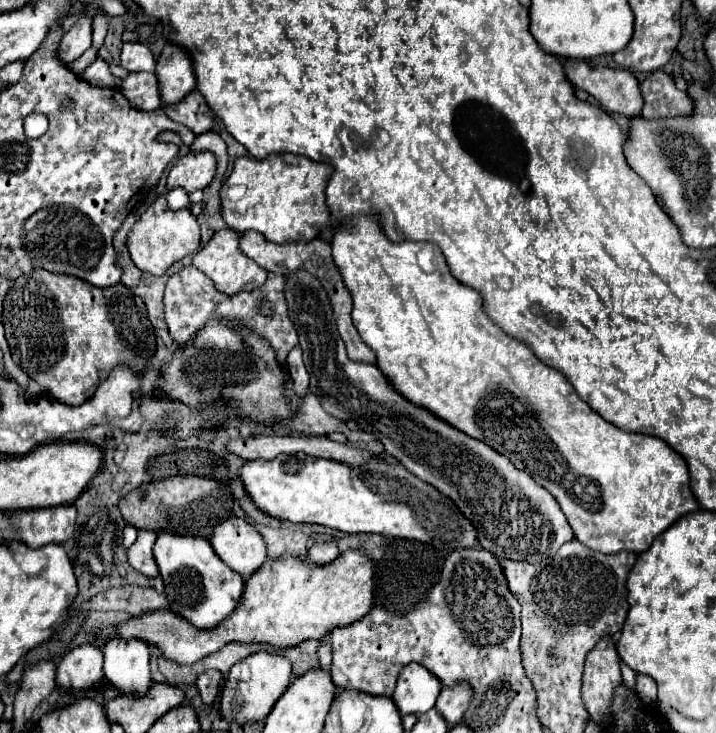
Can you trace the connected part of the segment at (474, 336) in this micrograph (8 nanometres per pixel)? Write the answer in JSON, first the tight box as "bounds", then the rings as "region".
{"bounds":[331,215,699,556],"region":[[[357,215],[337,225],[331,239],[331,253],[345,287],[351,297],[355,295],[351,311],[353,323],[361,339],[373,349],[381,373],[395,385],[393,389],[413,405],[427,409],[465,435],[487,443],[507,455],[515,467],[527,471],[535,483],[551,491],[581,543],[599,553],[627,549],[640,556],[681,515],[684,517],[699,509],[691,495],[683,457],[671,451],[661,439],[627,433],[587,407],[559,371],[537,359],[523,341],[507,335],[485,313],[481,293],[451,275],[437,245],[391,243],[383,233],[379,215]]]}

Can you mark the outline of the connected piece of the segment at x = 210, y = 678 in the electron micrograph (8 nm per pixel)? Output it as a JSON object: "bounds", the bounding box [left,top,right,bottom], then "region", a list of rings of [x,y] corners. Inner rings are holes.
{"bounds":[197,671,221,703],"region":[[[203,671],[199,677],[197,677],[197,689],[199,689],[199,695],[201,695],[201,701],[203,703],[213,703],[213,699],[217,697],[219,693],[219,683],[221,683],[221,675],[219,671]]]}

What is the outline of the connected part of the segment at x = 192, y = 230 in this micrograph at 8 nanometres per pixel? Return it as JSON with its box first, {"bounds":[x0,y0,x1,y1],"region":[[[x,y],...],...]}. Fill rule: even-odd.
{"bounds":[127,195,201,275],"region":[[[161,195],[135,221],[131,233],[127,235],[127,249],[137,269],[151,275],[163,275],[175,261],[197,253],[199,241],[201,241],[201,229],[197,217],[193,217],[189,209],[179,209],[179,211],[169,209],[167,199]]]}

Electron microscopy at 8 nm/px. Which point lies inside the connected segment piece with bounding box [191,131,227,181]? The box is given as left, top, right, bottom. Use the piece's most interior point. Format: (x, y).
(212, 142)

